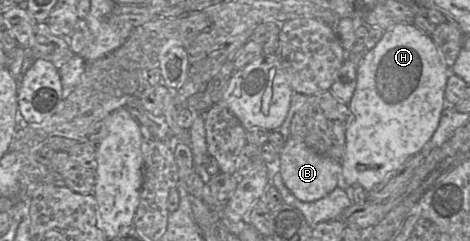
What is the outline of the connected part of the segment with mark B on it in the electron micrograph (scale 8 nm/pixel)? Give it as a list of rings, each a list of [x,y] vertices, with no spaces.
[[[289,136],[279,153],[280,174],[286,187],[300,201],[313,202],[324,198],[338,186],[342,175],[339,161],[322,156],[308,147],[299,137]]]

